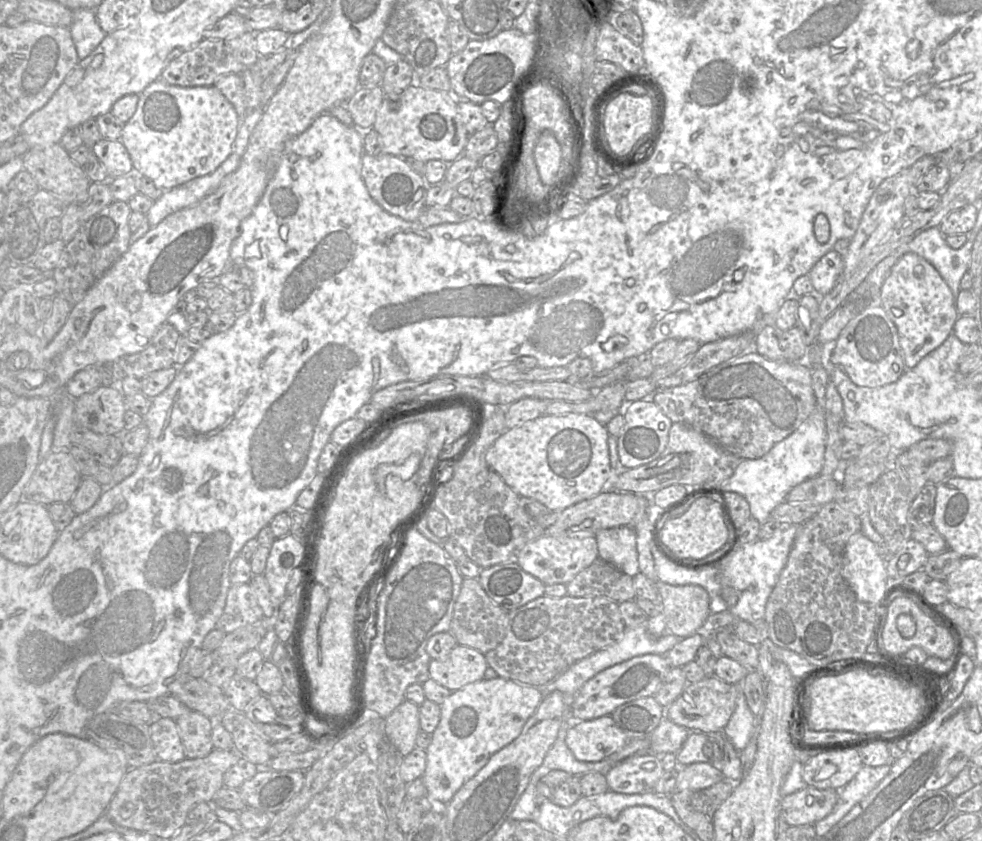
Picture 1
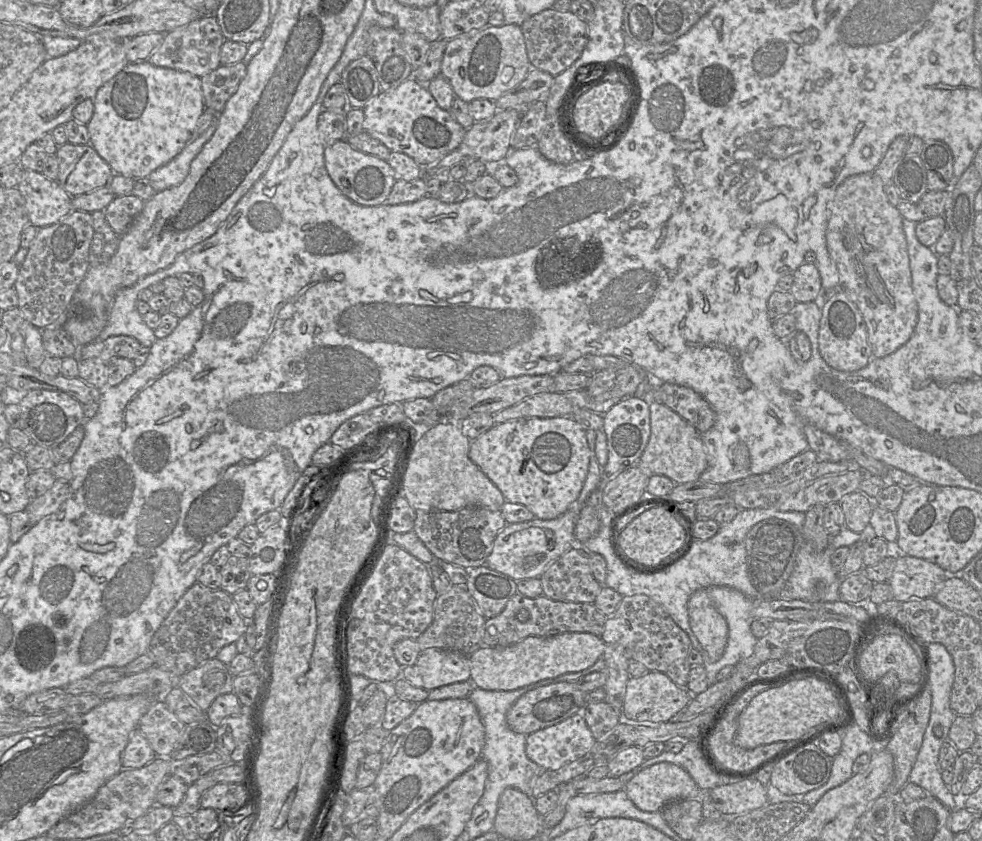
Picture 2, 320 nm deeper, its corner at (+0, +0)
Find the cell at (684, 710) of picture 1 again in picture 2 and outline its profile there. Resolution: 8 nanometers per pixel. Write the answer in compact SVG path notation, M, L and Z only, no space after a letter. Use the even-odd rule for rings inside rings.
M649 671L641 677L630 677L626 685L622 719L627 722L665 722L683 710L693 696L662 672Z

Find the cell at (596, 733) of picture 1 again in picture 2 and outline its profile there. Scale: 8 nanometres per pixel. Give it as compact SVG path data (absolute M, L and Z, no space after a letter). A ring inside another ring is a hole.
M581 713L526 735L527 757L547 770L556 770L583 756L595 743Z

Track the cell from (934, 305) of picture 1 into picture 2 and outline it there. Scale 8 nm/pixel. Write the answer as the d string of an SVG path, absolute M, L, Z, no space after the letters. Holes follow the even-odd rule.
M860 173L847 177L837 187L837 190L829 207L826 228L827 248L839 273L838 289L840 289L847 295L847 297L857 306L859 312L861 313L866 325L868 340L872 348L873 358L883 358L897 351L910 339L918 322L918 304L912 289L910 261L907 252L905 233L902 225L903 217L899 213L897 207L889 203L888 198L884 193L883 187L884 183L882 183L881 180L874 175L874 173Z

